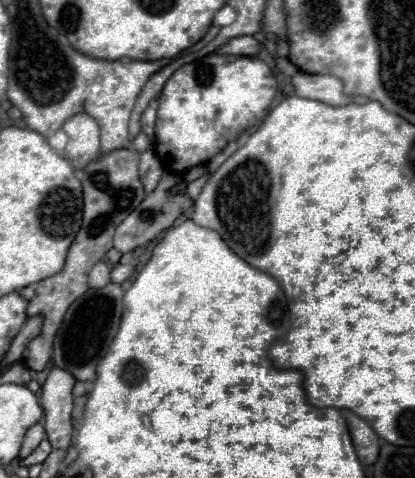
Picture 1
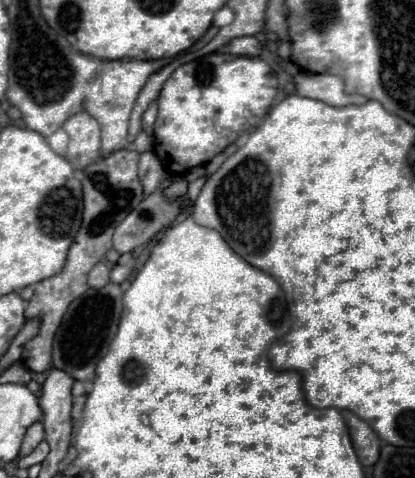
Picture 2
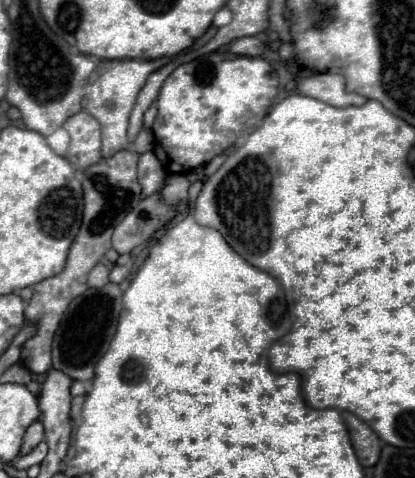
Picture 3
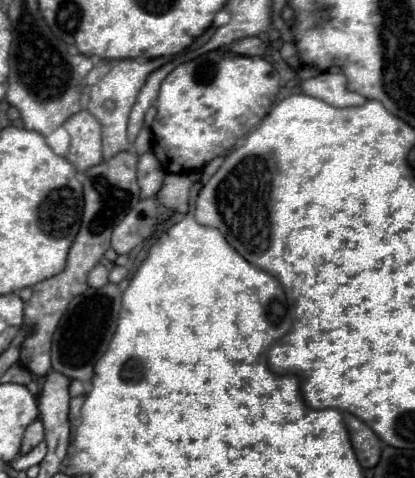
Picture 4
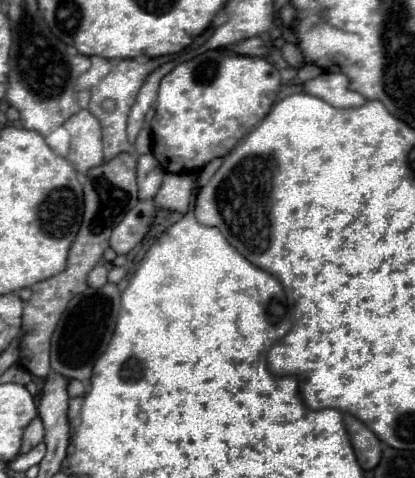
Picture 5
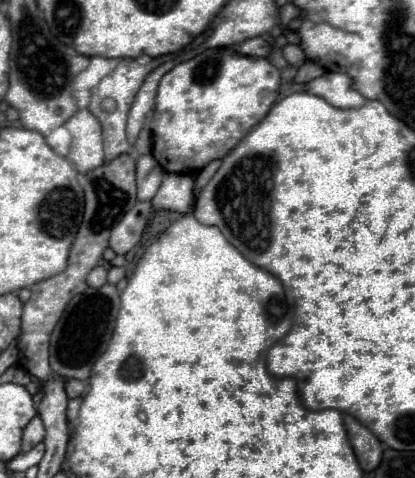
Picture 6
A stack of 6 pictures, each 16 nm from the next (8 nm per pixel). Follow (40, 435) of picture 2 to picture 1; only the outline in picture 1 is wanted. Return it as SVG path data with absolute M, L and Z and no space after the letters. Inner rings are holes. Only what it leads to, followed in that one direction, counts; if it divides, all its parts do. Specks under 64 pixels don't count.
M34 424L34 426L30 426L28 432L26 432L26 438L24 438L24 442L22 442L20 458L28 456L28 454L30 454L42 440L44 440L44 428L42 428L42 424Z

